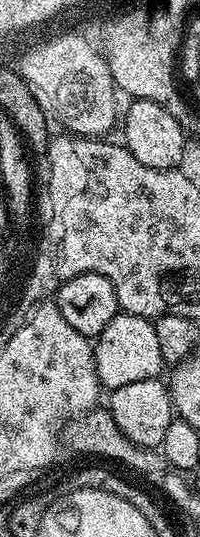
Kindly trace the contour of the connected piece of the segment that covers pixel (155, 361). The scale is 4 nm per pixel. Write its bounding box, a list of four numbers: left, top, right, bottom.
[92,313,164,389]

